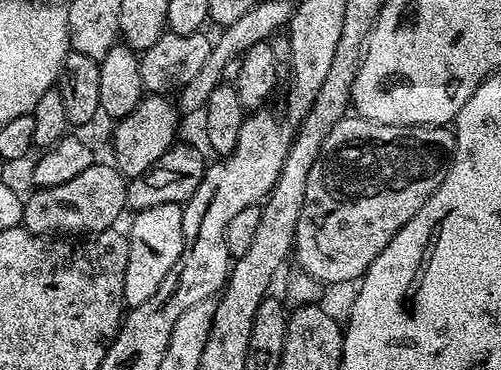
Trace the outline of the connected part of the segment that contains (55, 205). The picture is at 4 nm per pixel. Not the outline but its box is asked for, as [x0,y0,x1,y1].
[23,162,127,235]

